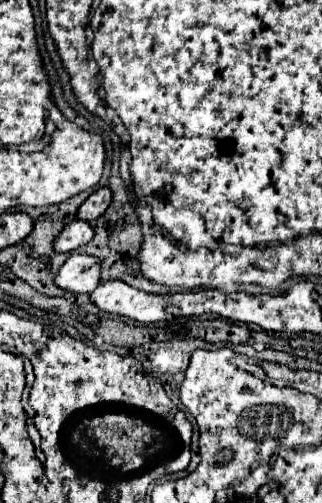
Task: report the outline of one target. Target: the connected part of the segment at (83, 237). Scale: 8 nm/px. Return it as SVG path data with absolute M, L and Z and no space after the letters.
M73 220L73 222L69 222L69 224L61 230L61 234L53 240L53 250L55 250L57 254L73 252L73 250L85 246L91 238L93 238L93 228L91 228L87 222Z

